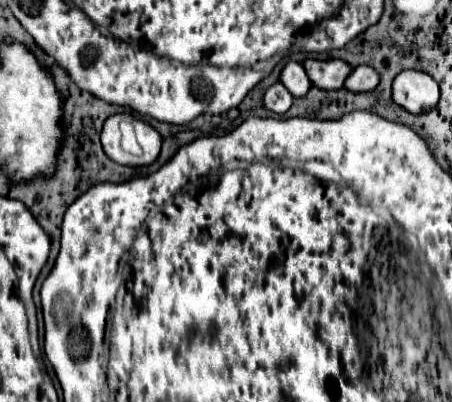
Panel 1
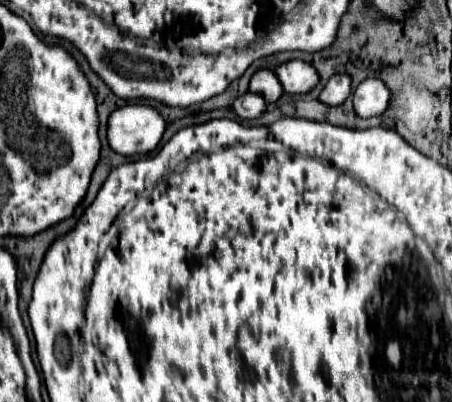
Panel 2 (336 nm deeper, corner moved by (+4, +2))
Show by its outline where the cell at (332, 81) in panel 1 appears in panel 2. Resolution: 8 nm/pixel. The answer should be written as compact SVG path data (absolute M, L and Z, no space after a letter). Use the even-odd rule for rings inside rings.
M304 60L284 62L274 72L276 72L278 80L284 84L284 92L290 92L290 94L306 94L320 80L316 68Z

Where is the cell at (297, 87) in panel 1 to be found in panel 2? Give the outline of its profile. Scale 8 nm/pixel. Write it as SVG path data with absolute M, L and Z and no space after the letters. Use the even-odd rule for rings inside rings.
M262 68L252 76L250 92L262 94L266 102L276 102L284 94L284 88L282 88L280 80L276 80L276 74L272 70Z

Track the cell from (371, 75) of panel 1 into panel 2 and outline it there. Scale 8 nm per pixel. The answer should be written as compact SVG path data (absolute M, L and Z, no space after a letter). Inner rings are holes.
M340 72L328 80L326 88L320 94L320 102L328 106L338 106L350 96L350 92L352 92L352 80L346 72Z

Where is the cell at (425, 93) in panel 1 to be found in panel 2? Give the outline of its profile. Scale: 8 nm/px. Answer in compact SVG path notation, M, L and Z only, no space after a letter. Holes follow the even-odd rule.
M368 78L354 92L354 110L360 118L380 116L388 110L390 100L392 100L390 88L378 78Z

